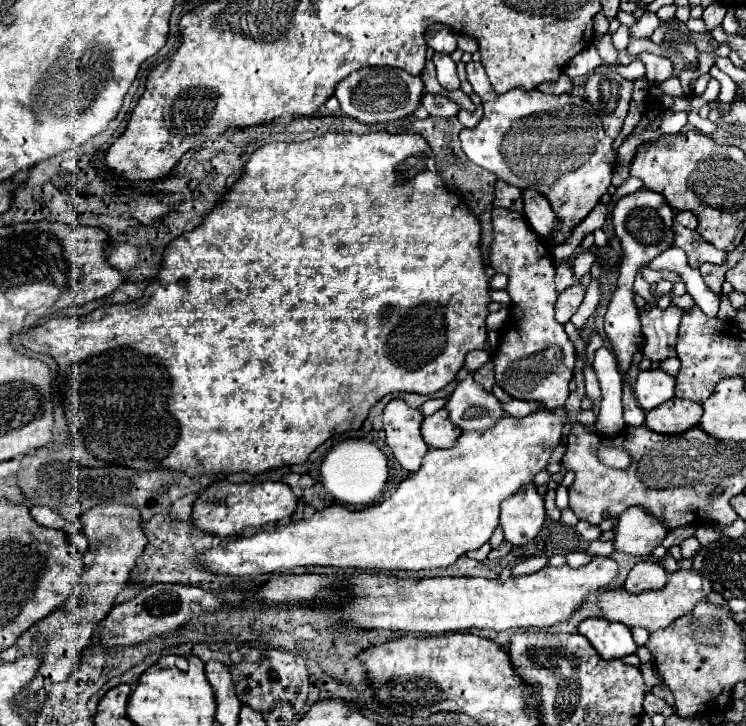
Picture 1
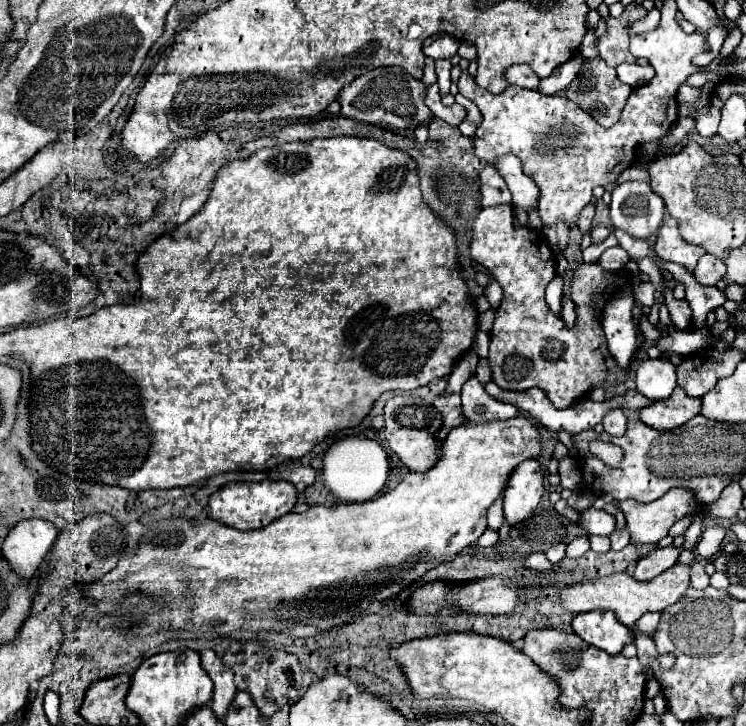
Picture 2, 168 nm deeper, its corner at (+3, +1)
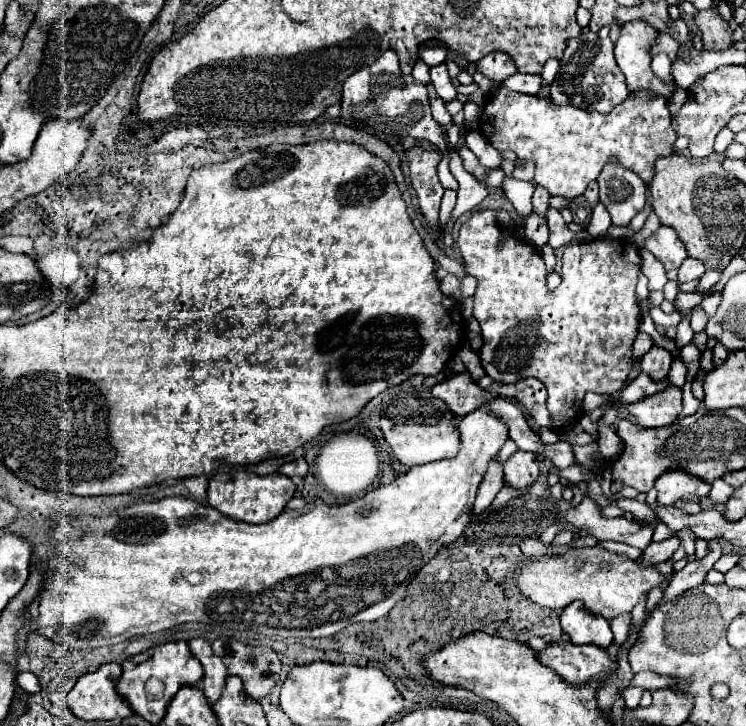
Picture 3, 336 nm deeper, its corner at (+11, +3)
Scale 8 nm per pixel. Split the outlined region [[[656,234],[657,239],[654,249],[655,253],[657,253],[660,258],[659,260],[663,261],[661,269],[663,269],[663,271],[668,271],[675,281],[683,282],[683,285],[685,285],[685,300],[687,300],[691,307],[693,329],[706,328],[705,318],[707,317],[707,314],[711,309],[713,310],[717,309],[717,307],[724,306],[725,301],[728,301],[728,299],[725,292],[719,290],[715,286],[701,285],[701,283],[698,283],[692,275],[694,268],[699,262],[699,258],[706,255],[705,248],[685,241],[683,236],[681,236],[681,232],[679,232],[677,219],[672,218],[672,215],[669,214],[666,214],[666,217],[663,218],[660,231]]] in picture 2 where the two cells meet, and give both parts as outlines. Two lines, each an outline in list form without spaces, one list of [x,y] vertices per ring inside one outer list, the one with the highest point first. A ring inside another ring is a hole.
[[[666,214],[660,231],[656,234],[654,249],[659,260],[679,264],[689,272],[693,272],[699,258],[706,255],[704,247],[693,245],[683,239],[677,219],[672,218],[672,215]]]
[[[663,261],[662,265],[663,271],[668,271],[675,281],[683,282],[685,285],[685,300],[691,307],[693,329],[706,328],[705,318],[711,309],[724,306],[725,301],[728,301],[725,292],[715,286],[701,285],[692,272],[679,264]]]

